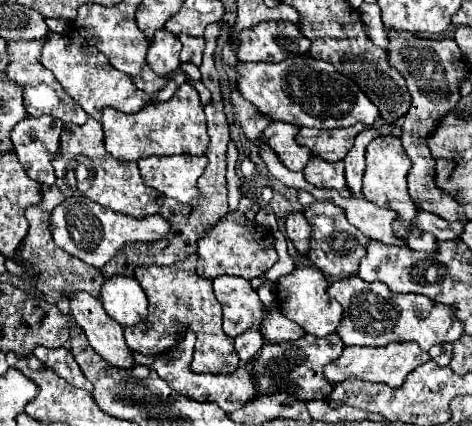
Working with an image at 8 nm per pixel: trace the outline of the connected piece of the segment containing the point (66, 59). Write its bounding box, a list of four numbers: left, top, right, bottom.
[39,32,187,118]

